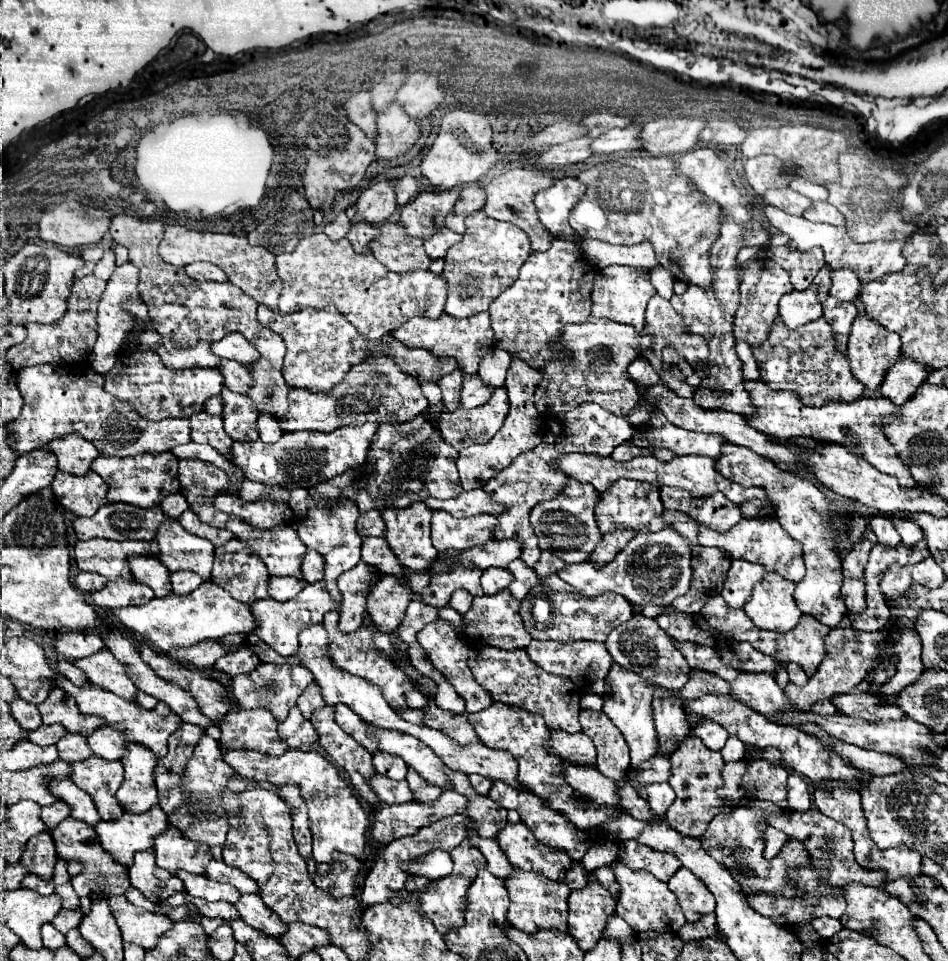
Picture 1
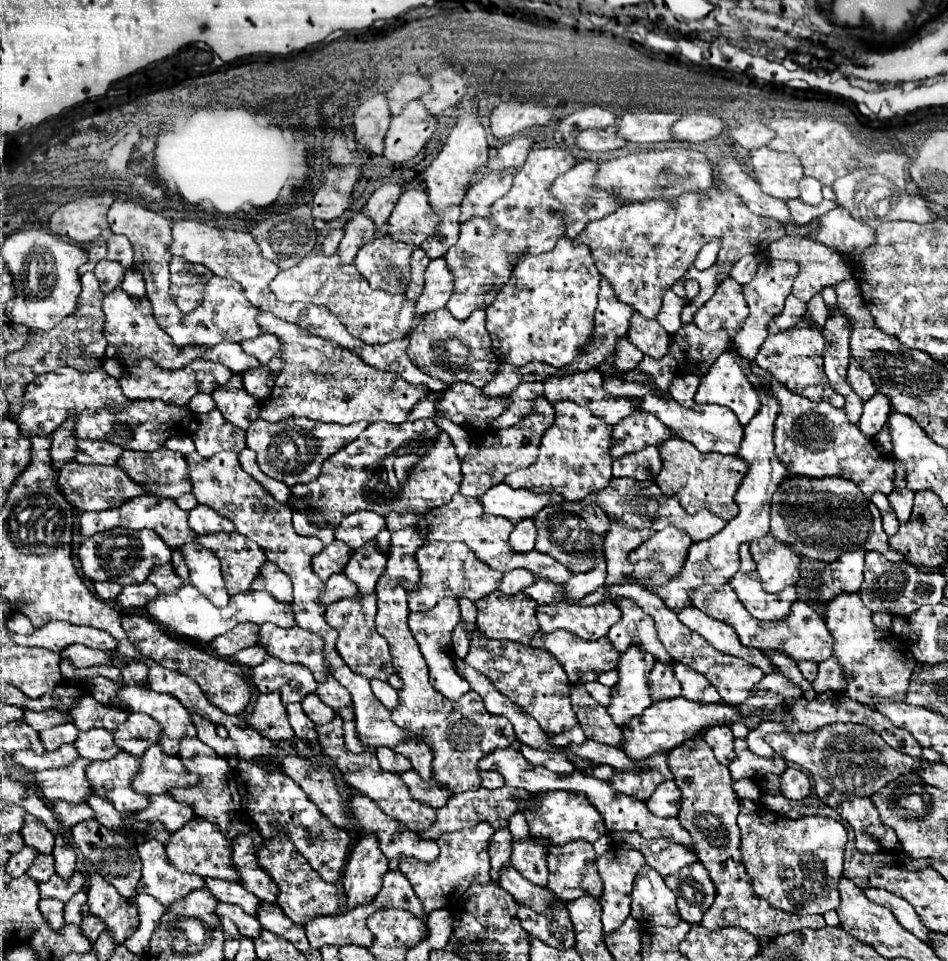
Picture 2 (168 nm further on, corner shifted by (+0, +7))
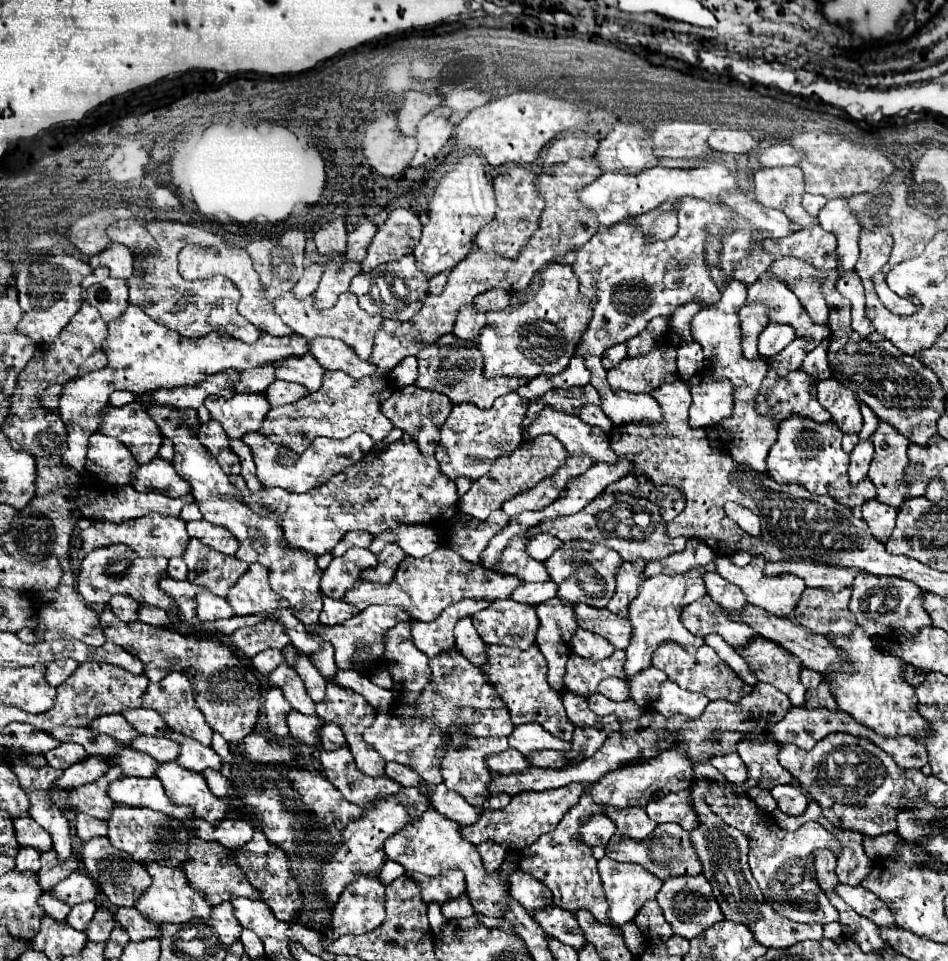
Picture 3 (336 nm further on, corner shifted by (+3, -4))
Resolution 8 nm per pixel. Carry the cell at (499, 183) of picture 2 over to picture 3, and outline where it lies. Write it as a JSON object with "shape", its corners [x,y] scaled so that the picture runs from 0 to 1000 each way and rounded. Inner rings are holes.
{"shape":[[[540,173],[532,181],[525,181],[521,185],[523,227],[511,239],[506,239],[502,248],[502,256],[508,262],[525,268],[538,268],[538,271],[544,271],[549,266],[551,258],[565,241],[574,216],[572,202],[565,196],[565,185],[568,185],[568,175],[557,175],[557,173]]]}

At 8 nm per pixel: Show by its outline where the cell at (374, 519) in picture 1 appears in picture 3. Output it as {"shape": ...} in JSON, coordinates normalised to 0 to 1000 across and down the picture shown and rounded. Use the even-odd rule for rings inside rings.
{"shape":[[[367,554],[361,564],[357,564],[350,572],[352,579],[361,579],[367,570],[388,570],[392,564],[392,558],[388,554]]]}

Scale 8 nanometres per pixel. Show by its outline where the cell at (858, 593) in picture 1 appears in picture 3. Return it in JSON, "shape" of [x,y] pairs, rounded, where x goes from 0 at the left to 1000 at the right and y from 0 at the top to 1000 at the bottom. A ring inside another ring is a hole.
{"shape":[[[907,651],[890,664],[890,662],[876,662],[876,666],[886,672],[895,687],[901,693],[901,701],[871,701],[869,708],[876,712],[886,739],[895,741],[901,749],[907,753],[920,758],[922,762],[930,766],[962,766],[968,768],[973,762],[977,762],[977,755],[981,758],[981,751],[973,749],[968,745],[968,726],[964,724],[964,716],[949,706],[954,689],[941,681],[928,681],[922,676],[920,664],[909,658]]]}

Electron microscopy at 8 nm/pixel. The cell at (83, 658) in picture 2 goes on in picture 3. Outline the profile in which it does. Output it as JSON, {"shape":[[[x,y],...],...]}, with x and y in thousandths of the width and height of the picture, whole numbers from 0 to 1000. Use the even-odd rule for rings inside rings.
{"shape":[[[57,687],[49,691],[49,710],[53,714],[63,714],[80,695],[82,691],[78,687]]]}

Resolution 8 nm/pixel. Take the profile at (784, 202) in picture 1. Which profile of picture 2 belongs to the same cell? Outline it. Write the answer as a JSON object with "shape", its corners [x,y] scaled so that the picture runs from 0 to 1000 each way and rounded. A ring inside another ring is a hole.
{"shape":[[[847,184],[843,190],[843,207],[853,213],[862,213],[868,209],[866,205],[866,190],[858,184]]]}

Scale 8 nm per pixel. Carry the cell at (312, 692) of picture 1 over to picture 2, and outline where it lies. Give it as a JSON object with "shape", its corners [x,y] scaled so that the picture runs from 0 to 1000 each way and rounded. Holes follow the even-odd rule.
{"shape":[[[328,721],[326,725],[322,725],[322,729],[318,729],[318,734],[320,734],[320,740],[328,746],[328,750],[330,750],[332,754],[345,752],[345,750],[351,748],[351,744],[353,744],[353,740],[347,738],[347,736],[334,725],[334,721]]]}

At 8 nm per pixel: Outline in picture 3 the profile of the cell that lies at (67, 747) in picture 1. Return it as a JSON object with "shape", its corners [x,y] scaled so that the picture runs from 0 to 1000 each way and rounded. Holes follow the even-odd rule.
{"shape":[[[131,778],[127,787],[116,789],[118,797],[129,797],[133,807],[150,807],[150,810],[158,810],[162,807],[162,799],[167,799],[167,791],[162,791],[160,787],[154,787],[146,780],[139,778]]]}

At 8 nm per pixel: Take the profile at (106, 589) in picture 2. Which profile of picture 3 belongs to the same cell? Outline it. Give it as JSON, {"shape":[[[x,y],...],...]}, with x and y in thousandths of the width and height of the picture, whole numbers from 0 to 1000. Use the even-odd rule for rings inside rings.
{"shape":[[[120,618],[118,624],[116,624],[116,631],[118,631],[118,637],[133,649],[137,647],[143,647],[146,645],[146,633],[150,629],[146,629],[143,624],[139,624],[137,620],[133,618]]]}

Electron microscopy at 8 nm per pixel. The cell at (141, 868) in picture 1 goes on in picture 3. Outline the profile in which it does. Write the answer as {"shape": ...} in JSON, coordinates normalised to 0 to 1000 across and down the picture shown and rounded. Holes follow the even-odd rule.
{"shape":[[[158,897],[158,899],[154,899],[154,905],[160,912],[160,922],[146,937],[143,945],[158,959],[194,961],[194,959],[200,959],[205,955],[219,955],[222,953],[224,943],[219,941],[217,932],[213,932],[213,928],[205,928],[205,924],[200,924],[200,920],[196,920],[196,912],[192,912],[192,903],[177,903],[177,901],[169,901],[169,899]]]}

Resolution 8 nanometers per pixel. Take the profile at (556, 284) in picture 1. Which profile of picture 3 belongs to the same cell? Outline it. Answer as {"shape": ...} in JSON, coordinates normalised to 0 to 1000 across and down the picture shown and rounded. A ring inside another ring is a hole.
{"shape":[[[580,275],[572,283],[565,308],[555,308],[555,312],[549,312],[546,320],[515,327],[513,339],[502,354],[502,362],[511,373],[511,391],[561,393],[597,385],[605,370],[605,358],[610,358],[622,327],[622,312],[610,304],[610,291],[603,279],[595,275]]]}

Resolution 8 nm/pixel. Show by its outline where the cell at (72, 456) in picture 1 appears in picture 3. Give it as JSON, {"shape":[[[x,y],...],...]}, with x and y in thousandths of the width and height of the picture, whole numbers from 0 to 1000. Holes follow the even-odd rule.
{"shape":[[[101,450],[95,454],[91,489],[112,504],[139,504],[146,481],[127,458]]]}

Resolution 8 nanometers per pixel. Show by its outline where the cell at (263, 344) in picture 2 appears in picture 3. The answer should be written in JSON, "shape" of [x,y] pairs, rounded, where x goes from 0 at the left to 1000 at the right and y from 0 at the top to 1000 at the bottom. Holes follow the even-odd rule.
{"shape":[[[323,368],[316,373],[304,373],[295,377],[291,383],[291,391],[302,398],[314,398],[323,402],[327,408],[333,408],[340,402],[340,391],[344,389],[344,383],[340,383],[331,370]]]}

